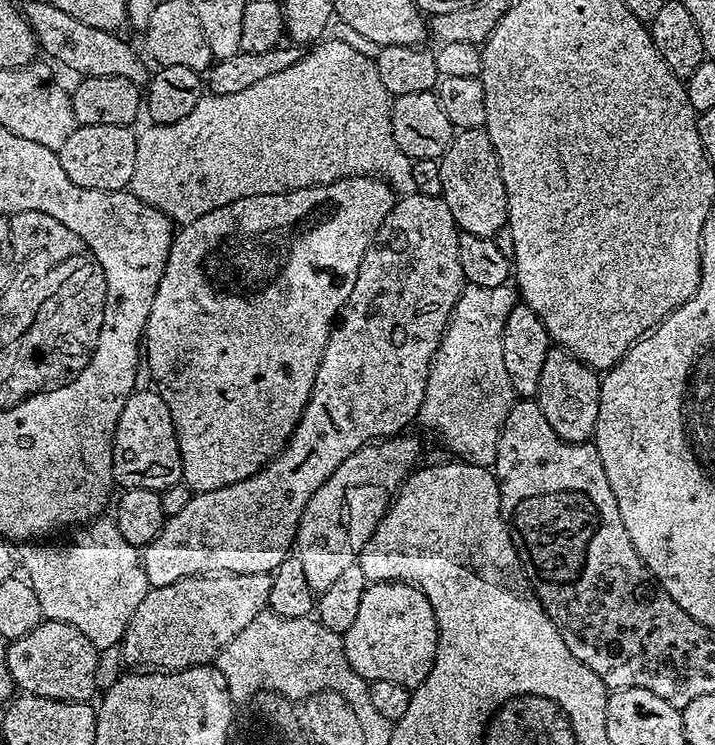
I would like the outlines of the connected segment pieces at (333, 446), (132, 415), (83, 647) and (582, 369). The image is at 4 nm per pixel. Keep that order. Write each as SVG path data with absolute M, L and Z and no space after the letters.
M404 198L393 207L392 213L388 215L384 222L382 232L383 236L379 243L369 248L368 253L364 255L364 261L358 270L358 278L354 278L354 290L350 290L350 298L344 305L342 319L338 326L333 327L332 336L328 339L328 345L324 351L322 362L318 366L318 374L312 387L312 397L308 400L308 405L305 406L304 412L296 424L296 429L292 431L292 439L288 441L283 451L271 463L261 468L255 476L213 492L195 493L181 513L165 519L164 529L142 549L142 563L144 573L148 576L149 588L170 586L188 576L206 576L222 572L231 572L233 576L249 576L263 572L275 573L281 562L288 559L293 551L296 543L296 531L310 498L314 498L314 494L328 481L330 474L334 474L334 470L338 470L338 466L342 466L342 462L346 462L346 458L353 456L360 448L366 448L373 442L379 442L403 433L407 429L404 427L411 420L413 423L419 417L432 362L436 359L436 352L440 349L440 340L444 337L448 322L452 318L452 311L456 309L456 303L466 284L462 274L462 266L458 262L458 242L460 241L461 231L456 227L454 218L448 207L444 205L443 199Z
M137 390L126 402L112 439L112 479L121 489L145 488L161 493L181 483L184 471L176 427L166 402L154 390Z
M44 620L30 634L8 644L8 669L12 683L21 693L51 700L88 702L97 695L96 671L101 653L78 630L66 622Z
M559 346L549 347L542 368L538 403L554 434L558 434L558 438L567 444L586 444L595 437L600 409L600 382L597 369L583 364Z

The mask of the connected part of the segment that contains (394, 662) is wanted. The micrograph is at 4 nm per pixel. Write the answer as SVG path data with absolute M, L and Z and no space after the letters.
M372 582L365 587L354 626L343 633L342 655L369 682L396 682L415 690L426 682L436 661L440 631L436 614L420 588L403 582Z

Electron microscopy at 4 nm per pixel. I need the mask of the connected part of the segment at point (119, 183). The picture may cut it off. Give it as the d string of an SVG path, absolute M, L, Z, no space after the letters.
M77 126L58 152L62 170L66 170L70 182L98 192L125 191L131 185L132 175L136 172L138 155L136 136L132 131L128 126Z

